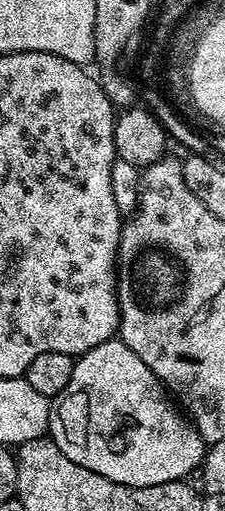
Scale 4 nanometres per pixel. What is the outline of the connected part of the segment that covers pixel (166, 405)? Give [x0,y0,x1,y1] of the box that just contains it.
[48,338,208,488]

